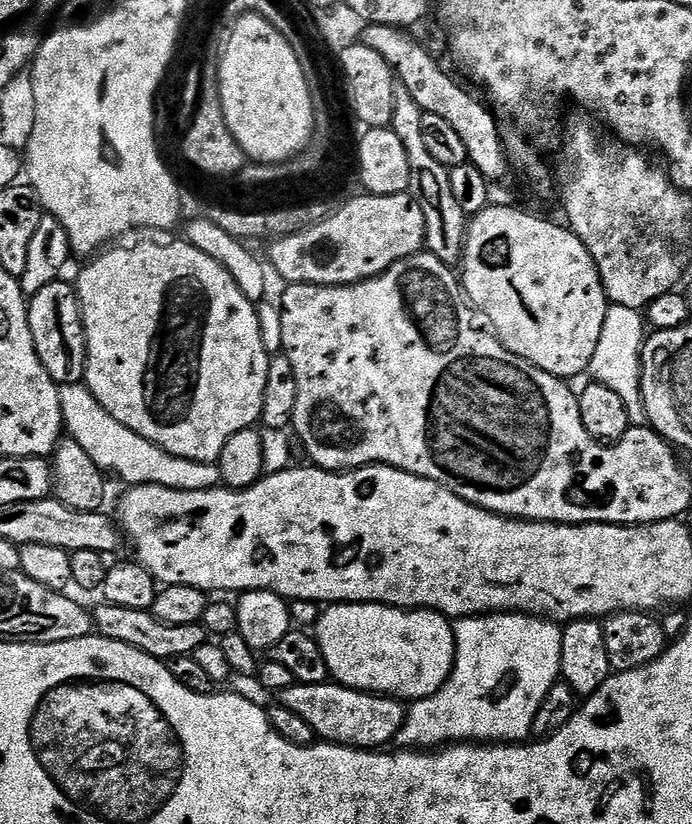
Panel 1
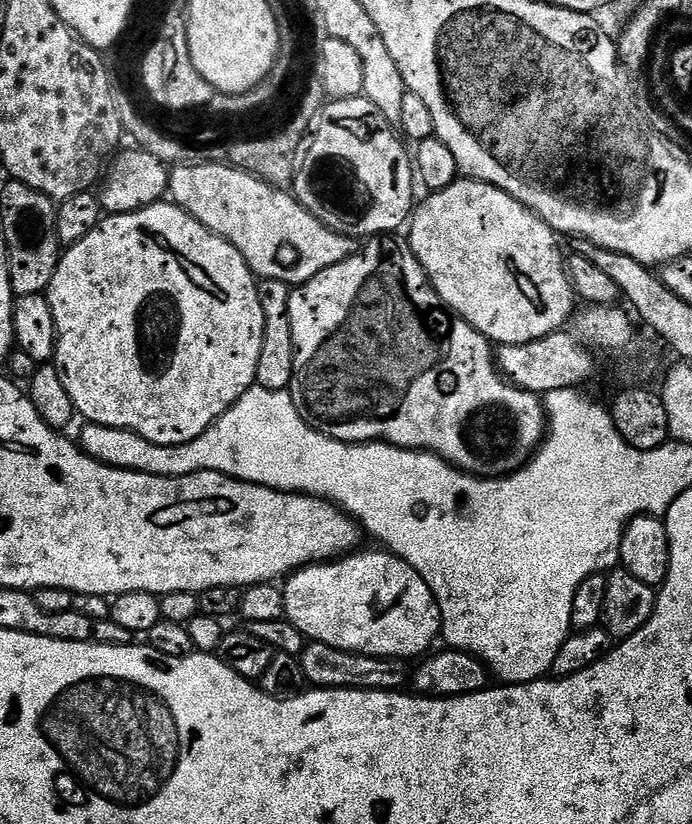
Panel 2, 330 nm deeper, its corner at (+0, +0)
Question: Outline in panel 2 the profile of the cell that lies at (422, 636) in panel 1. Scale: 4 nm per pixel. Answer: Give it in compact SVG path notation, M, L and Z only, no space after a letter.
M357 550L323 564L310 564L287 577L282 584L286 598L285 617L294 626L298 626L300 633L309 641L334 646L338 650L357 652L359 656L380 656L383 660L412 662L415 656L423 657L442 632L440 607L430 586L426 586L414 566L391 552L364 551Z

